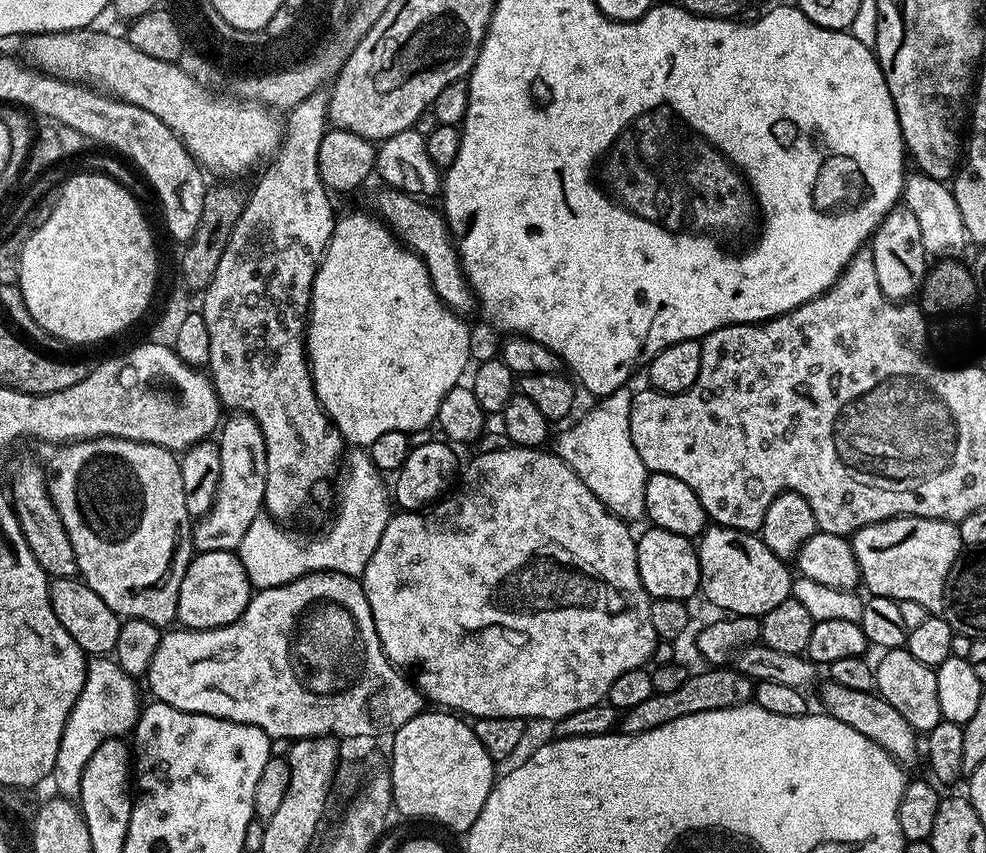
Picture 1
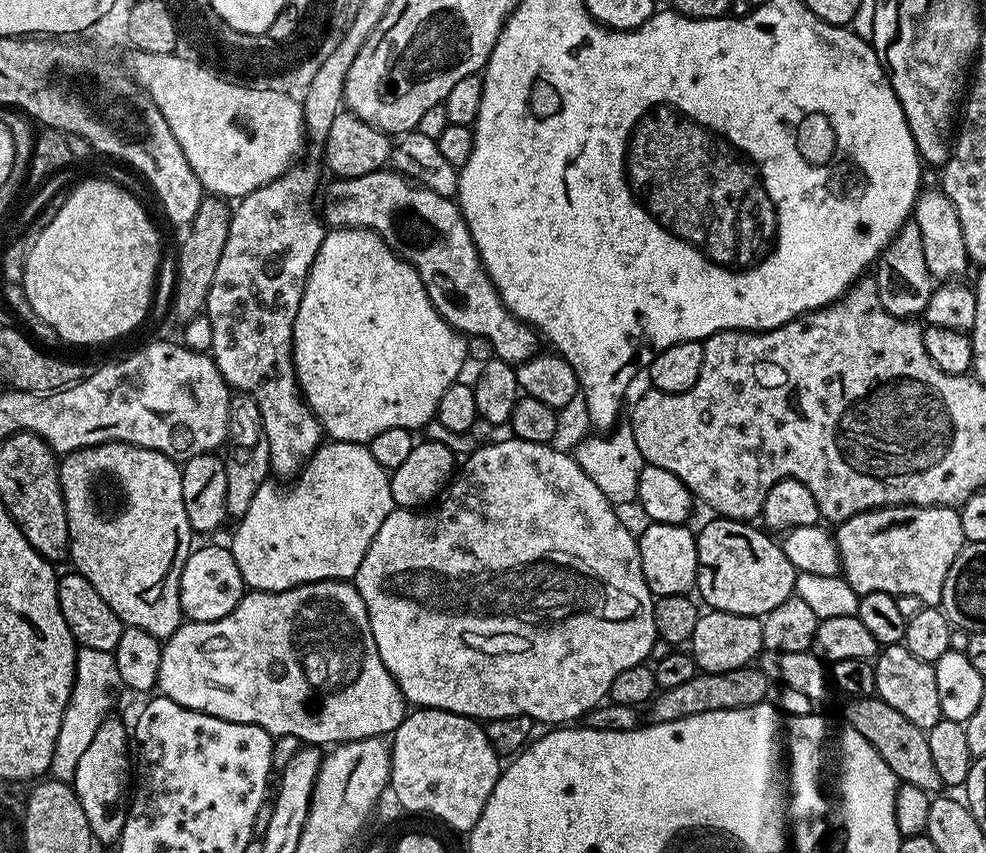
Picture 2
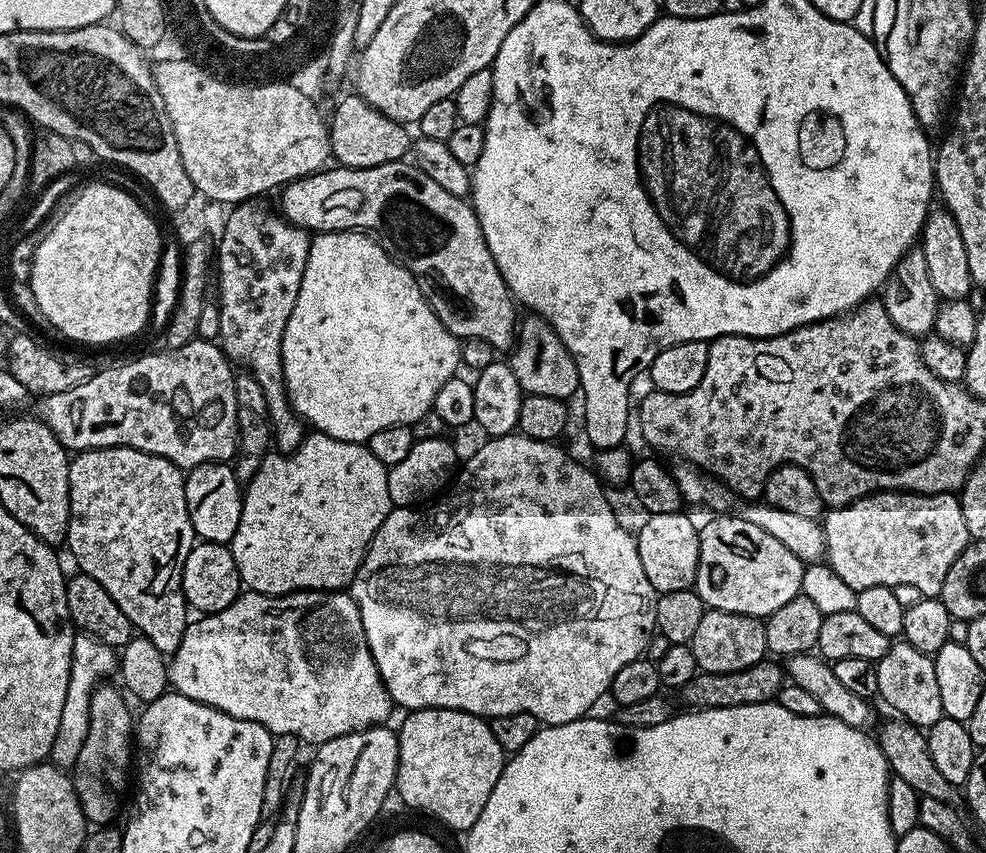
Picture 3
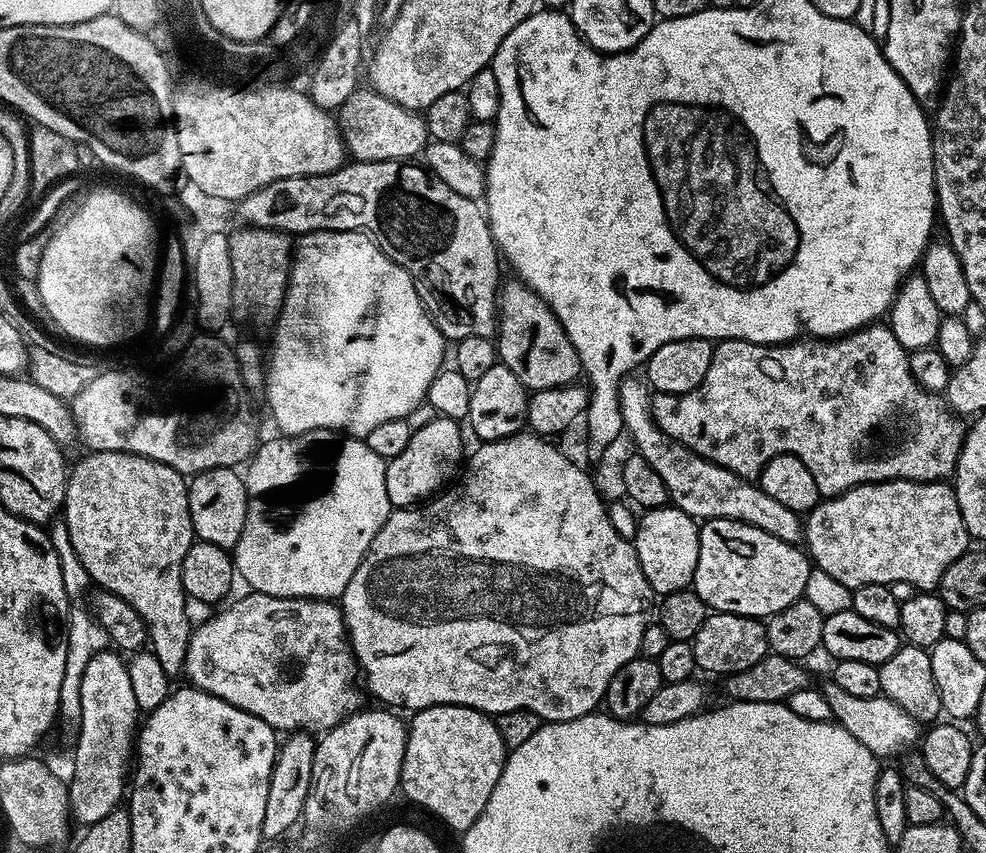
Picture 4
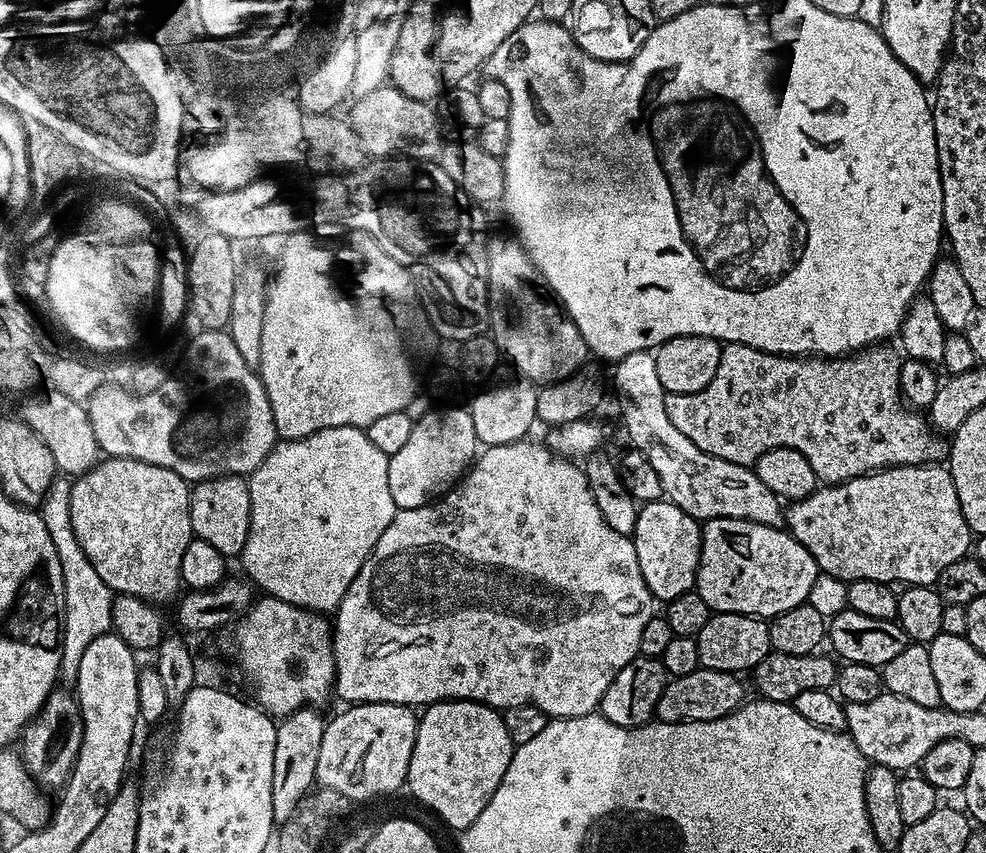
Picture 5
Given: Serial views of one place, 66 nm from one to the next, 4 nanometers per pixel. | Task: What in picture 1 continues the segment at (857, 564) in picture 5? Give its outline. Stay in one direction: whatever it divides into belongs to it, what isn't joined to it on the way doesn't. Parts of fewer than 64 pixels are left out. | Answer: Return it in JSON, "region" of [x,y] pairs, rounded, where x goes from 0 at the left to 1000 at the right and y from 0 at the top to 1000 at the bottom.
{"region":[[[908,605],[874,617],[864,625],[862,632],[872,679],[883,698],[903,701],[918,709],[930,708],[941,720],[956,719],[959,678],[976,649],[974,621],[967,611]]]}

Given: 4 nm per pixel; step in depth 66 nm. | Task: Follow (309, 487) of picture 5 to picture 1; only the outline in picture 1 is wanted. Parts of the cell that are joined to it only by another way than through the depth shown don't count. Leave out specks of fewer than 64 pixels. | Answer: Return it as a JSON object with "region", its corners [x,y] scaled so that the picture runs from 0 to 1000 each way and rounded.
{"region":[[[354,529],[351,549],[352,544],[353,555],[344,559],[345,587],[341,591],[341,606],[326,628],[295,624],[292,620],[295,618],[277,610],[271,603],[265,603],[254,612],[254,621],[249,621],[249,631],[245,631],[241,651],[257,691],[293,685],[316,671],[342,671],[368,676],[371,659],[379,654],[379,645],[383,645],[383,635],[387,635],[387,621],[391,621],[400,596],[396,590],[395,569],[394,572],[389,569],[390,559],[377,545],[372,529]]]}

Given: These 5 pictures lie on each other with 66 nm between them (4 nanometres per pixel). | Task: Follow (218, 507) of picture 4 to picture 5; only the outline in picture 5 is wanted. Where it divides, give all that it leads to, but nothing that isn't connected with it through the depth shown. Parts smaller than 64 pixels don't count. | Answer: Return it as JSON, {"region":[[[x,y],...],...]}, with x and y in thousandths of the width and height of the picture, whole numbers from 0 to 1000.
{"region":[[[218,558],[215,563],[204,563],[194,573],[193,612],[198,632],[213,635],[217,645],[224,647],[228,654],[242,653],[249,640],[249,626],[254,621],[254,574],[251,562],[246,558]]]}

